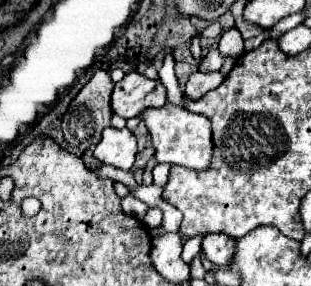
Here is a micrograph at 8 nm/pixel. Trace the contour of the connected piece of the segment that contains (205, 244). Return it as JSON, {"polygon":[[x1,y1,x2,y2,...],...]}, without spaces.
{"polygon":[[212,233,208,237,204,237,202,241,202,249,204,249,204,255,218,267,226,267,230,265,230,261,234,259,234,253,236,253,236,239,228,237,228,235,220,235,220,233]]}

